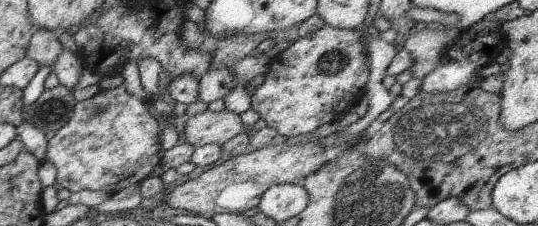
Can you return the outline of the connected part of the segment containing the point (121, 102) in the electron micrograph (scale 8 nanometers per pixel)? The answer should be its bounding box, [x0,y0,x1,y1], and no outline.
[46,84,163,196]

